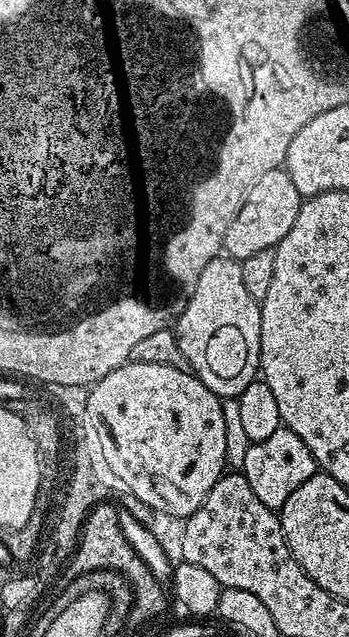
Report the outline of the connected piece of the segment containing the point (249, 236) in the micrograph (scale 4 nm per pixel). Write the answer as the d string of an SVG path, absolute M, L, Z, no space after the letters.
M272 170L263 172L259 180L245 194L237 214L229 221L225 233L224 253L236 260L255 256L255 252L273 250L291 232L291 224L295 224L295 216L299 216L299 208L303 195L295 188L288 170Z

